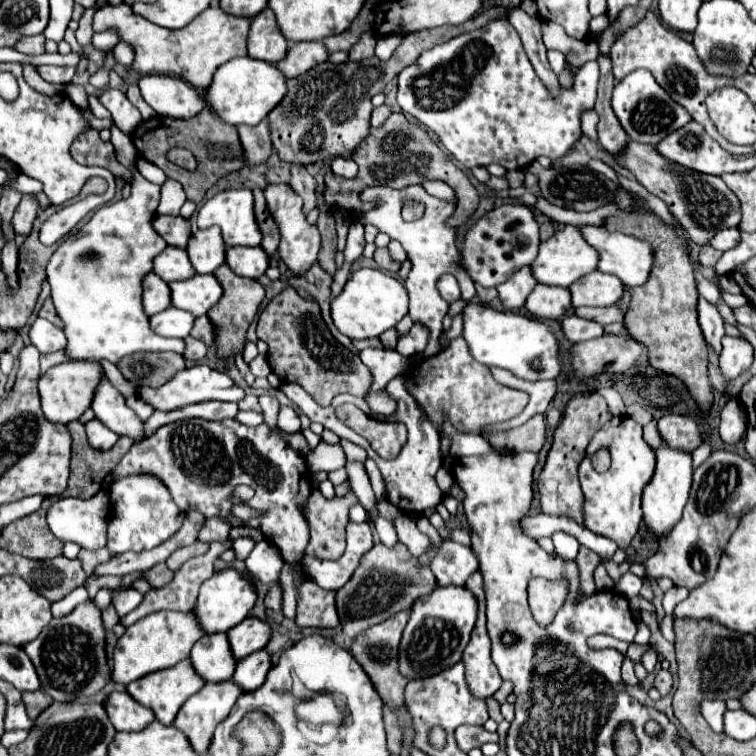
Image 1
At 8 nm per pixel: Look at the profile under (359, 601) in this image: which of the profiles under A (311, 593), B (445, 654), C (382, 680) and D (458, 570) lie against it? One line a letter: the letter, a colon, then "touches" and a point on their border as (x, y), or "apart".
A: touches (336, 609)
B: touches (423, 595)
C: touches (381, 622)
D: touches (433, 575)

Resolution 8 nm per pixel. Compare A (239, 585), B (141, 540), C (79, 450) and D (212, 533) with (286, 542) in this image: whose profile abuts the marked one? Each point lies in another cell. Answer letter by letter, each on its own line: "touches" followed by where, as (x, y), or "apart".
A: apart
B: touches (161, 481)
C: touches (121, 458)
D: touches (221, 517)

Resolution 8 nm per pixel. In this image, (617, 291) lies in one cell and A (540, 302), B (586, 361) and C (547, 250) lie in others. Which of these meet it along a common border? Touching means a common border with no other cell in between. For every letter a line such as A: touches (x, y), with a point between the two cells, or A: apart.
A: touches (571, 297)
B: apart
C: touches (582, 276)

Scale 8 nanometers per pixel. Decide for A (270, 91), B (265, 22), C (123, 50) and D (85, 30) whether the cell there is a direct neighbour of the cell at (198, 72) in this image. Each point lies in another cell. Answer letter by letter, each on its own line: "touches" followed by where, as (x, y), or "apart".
A: touches (220, 66)
B: touches (247, 38)
C: touches (133, 50)
D: touches (92, 19)

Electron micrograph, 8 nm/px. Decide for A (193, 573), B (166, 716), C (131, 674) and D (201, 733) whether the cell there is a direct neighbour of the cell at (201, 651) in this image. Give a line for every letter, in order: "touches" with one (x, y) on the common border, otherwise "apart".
A: apart
B: touches (196, 670)
C: touches (193, 644)
D: touches (218, 682)

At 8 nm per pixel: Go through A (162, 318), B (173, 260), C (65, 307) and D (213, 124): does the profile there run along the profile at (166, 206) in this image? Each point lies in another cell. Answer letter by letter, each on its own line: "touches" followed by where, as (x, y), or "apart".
A: apart
B: apart
C: touches (159, 200)
D: touches (181, 185)

